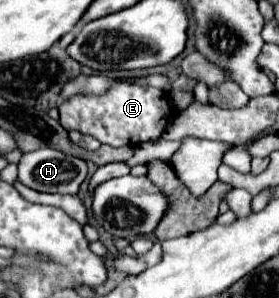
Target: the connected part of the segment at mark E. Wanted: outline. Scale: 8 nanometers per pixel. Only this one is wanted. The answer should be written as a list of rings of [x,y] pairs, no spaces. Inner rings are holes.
[[[115,78],[111,86],[101,96],[83,96],[67,98],[59,102],[59,124],[65,130],[79,130],[83,134],[95,136],[101,144],[109,146],[137,146],[149,140],[157,140],[169,118],[173,116],[169,108],[169,98],[163,90],[155,90],[153,86],[141,86],[133,78]]]

